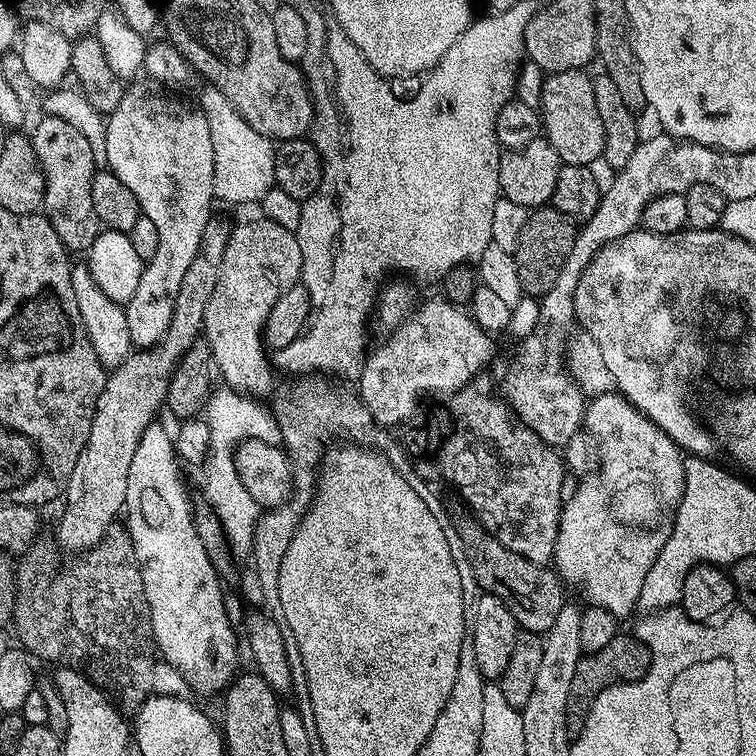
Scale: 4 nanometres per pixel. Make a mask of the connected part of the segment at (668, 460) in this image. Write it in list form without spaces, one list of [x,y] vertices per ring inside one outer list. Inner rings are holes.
[[[619,391],[602,393],[600,396],[591,397],[587,401],[584,409],[583,427],[587,429],[592,437],[592,441],[596,443],[596,453],[600,456],[600,463],[596,466],[596,471],[585,475],[584,480],[576,488],[576,493],[569,495],[563,501],[560,509],[560,525],[558,526],[558,534],[556,535],[556,545],[554,546],[554,561],[555,571],[558,573],[561,581],[565,585],[577,588],[582,595],[588,599],[587,603],[594,608],[602,608],[610,610],[610,614],[614,614],[618,618],[624,618],[631,614],[632,610],[636,610],[640,594],[642,592],[642,582],[646,582],[646,573],[650,571],[650,566],[654,566],[654,558],[658,558],[658,554],[662,550],[662,546],[666,544],[666,538],[670,536],[672,523],[676,517],[676,511],[680,505],[680,499],[684,493],[684,462],[685,457],[682,455],[682,450],[676,445],[669,436],[652,420],[649,420],[646,414],[642,414],[635,406],[629,404],[627,398],[620,395]]]

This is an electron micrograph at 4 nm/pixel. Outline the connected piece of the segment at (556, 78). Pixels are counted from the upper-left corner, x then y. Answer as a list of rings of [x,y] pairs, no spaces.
[[[574,68],[565,72],[551,73],[545,75],[544,78],[542,98],[538,109],[542,121],[542,132],[550,142],[550,146],[554,146],[561,165],[580,164],[592,166],[595,165],[595,160],[599,161],[604,154],[602,119],[598,115],[597,103],[594,102],[593,77],[587,74],[587,71]]]

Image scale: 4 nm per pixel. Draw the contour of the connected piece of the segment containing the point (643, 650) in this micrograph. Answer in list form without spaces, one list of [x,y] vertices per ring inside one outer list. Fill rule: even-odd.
[[[618,634],[610,642],[606,642],[602,650],[581,655],[574,670],[574,678],[570,681],[570,698],[566,698],[566,722],[569,733],[579,734],[583,730],[586,718],[594,706],[594,698],[598,698],[602,690],[621,682],[639,680],[647,674],[651,661],[652,655],[648,647],[632,634]]]

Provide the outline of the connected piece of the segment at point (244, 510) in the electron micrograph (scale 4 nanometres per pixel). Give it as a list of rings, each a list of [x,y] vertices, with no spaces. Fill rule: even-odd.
[[[227,386],[218,388],[206,401],[206,409],[208,408],[209,412],[206,419],[211,425],[211,443],[208,445],[206,459],[202,464],[204,496],[211,511],[219,518],[229,547],[238,554],[247,553],[252,547],[254,526],[262,510],[254,502],[254,498],[250,497],[246,486],[242,486],[242,478],[238,478],[236,447],[242,443],[242,439],[236,436],[236,432],[240,432],[240,428],[236,428],[236,420],[248,420],[248,428],[252,428],[252,420],[260,420],[260,416],[252,416],[252,412],[260,412],[261,401],[251,395],[237,392],[234,388]],[[236,412],[240,412],[240,416],[236,416]],[[228,432],[232,432],[232,436],[228,436]]]

